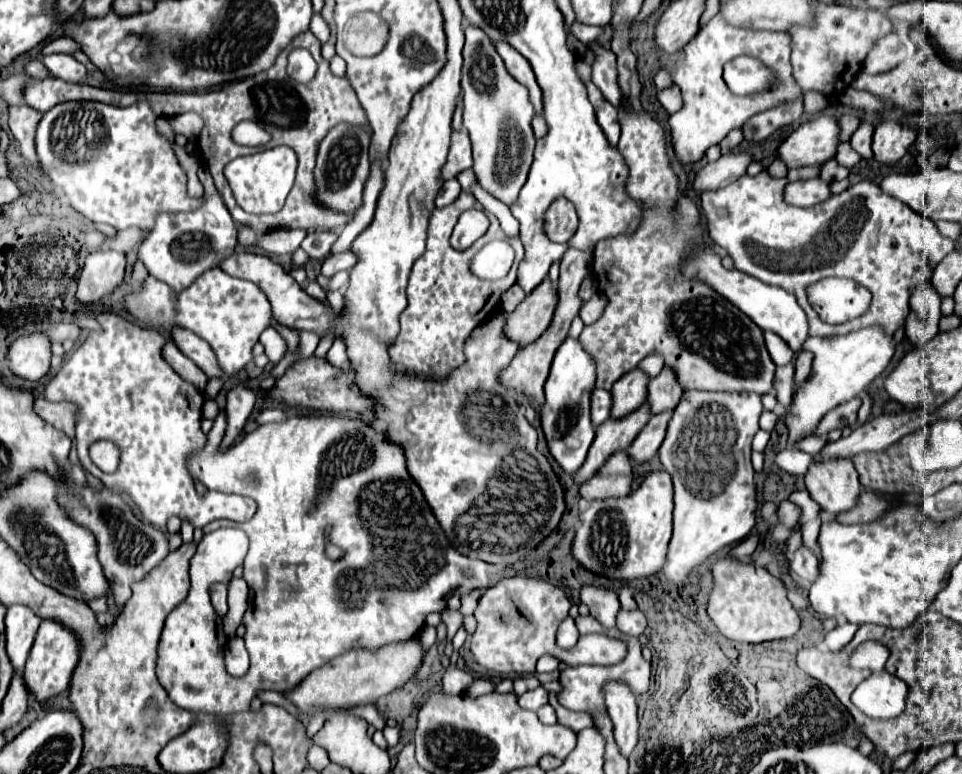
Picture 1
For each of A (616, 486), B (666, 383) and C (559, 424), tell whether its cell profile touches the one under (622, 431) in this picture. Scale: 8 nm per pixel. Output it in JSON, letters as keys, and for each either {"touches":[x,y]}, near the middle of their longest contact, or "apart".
{"A":{"touches":[602,464]},"B":{"touches":[650,407]},"C":{"touches":[587,452]}}

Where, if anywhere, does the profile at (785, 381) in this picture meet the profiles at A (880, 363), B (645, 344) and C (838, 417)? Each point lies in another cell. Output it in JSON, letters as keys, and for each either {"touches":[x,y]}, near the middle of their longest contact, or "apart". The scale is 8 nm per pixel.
{"A":{"touches":[792,400]},"B":{"touches":[773,378]},"C":"apart"}

